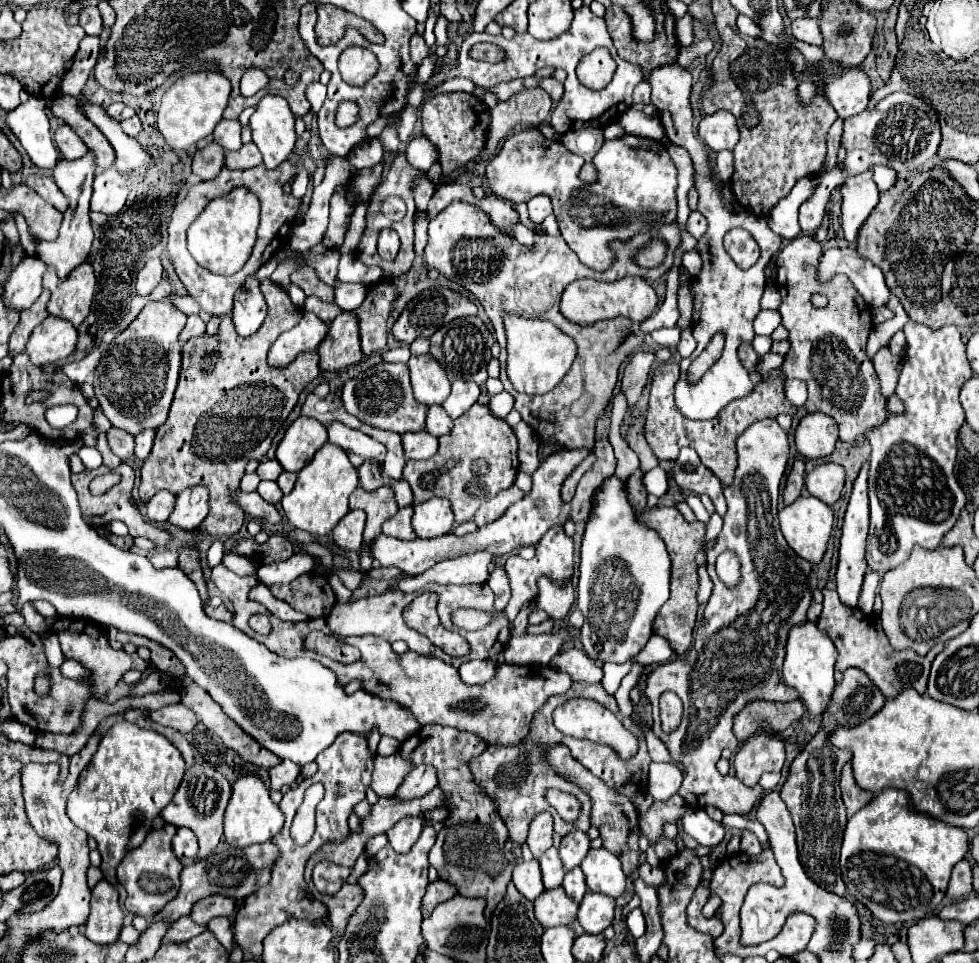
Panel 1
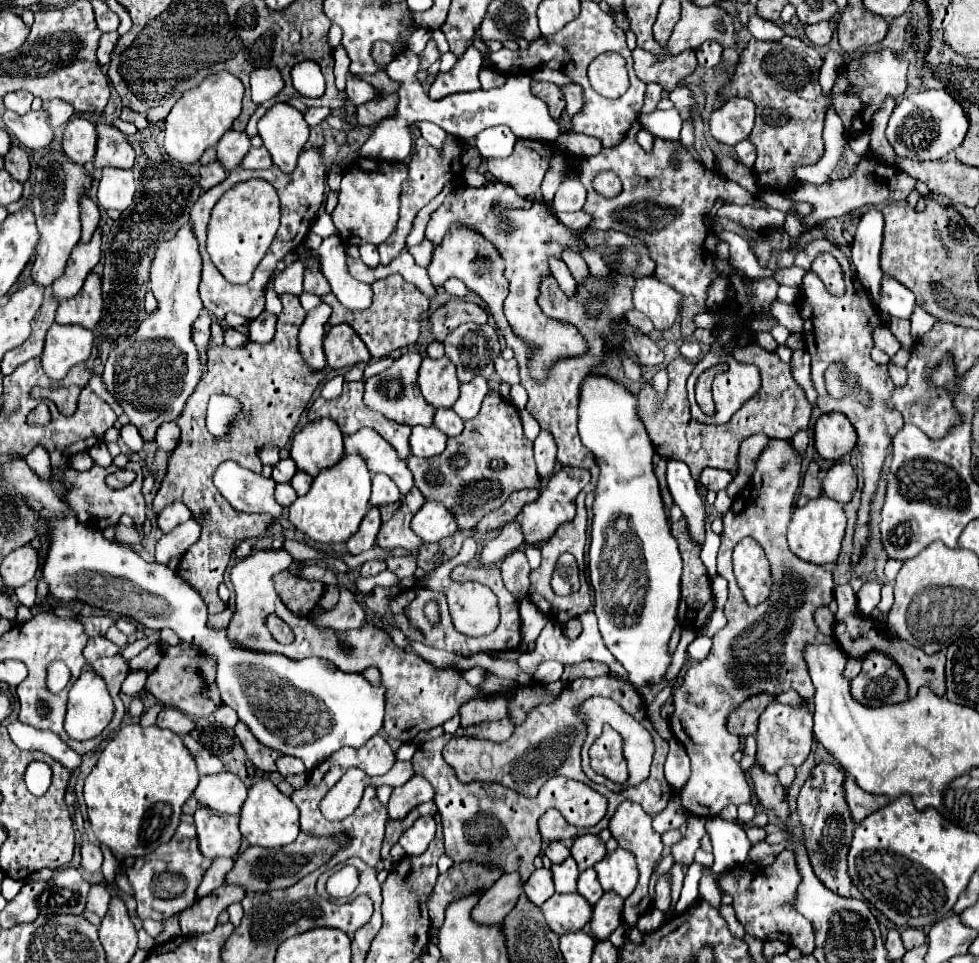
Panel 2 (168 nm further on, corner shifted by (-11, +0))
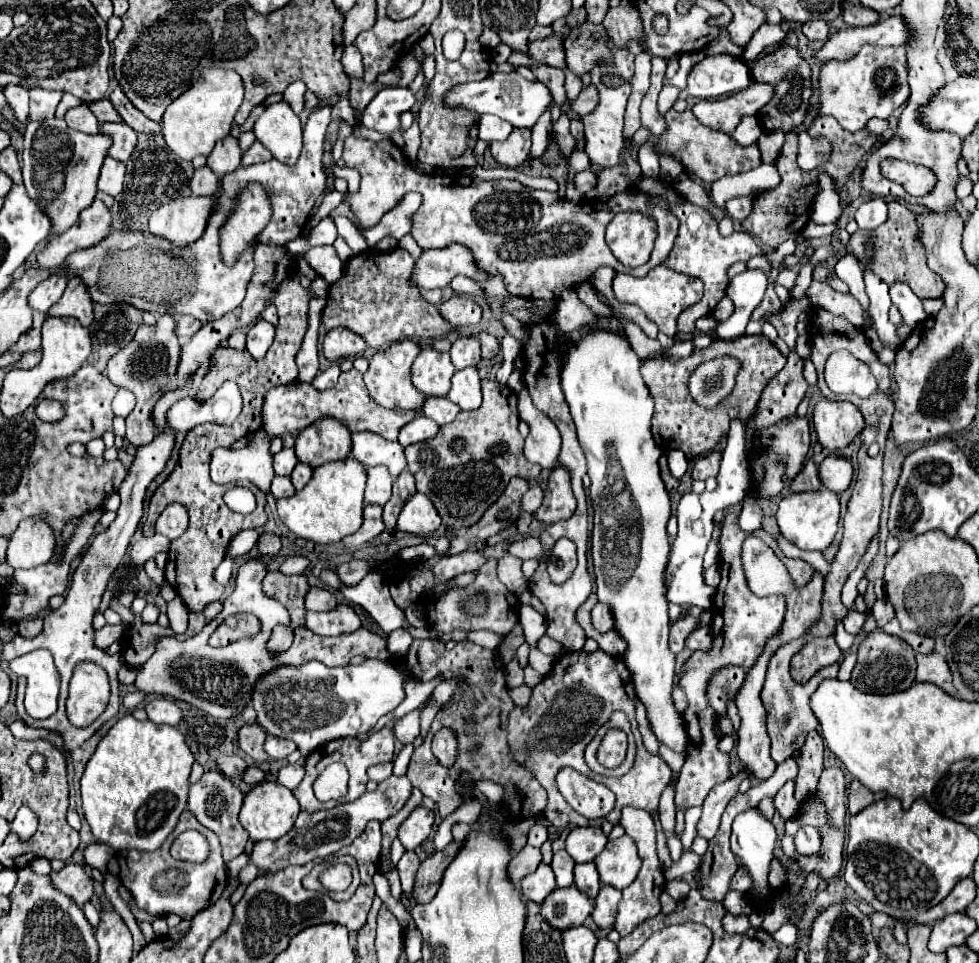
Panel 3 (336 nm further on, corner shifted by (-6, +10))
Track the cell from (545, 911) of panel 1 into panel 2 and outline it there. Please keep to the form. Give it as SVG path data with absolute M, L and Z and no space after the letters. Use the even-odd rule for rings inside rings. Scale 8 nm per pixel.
M573 892L551 896L547 904L541 906L541 910L545 914L549 928L561 936L567 932L581 930L591 920L593 906L587 900L583 900L583 896Z

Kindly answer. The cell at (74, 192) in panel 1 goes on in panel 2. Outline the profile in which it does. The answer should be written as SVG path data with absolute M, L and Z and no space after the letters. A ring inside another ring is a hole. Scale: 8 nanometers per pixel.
M101 230L95 232L95 236L91 238L89 244L77 244L73 248L63 276L59 276L51 284L51 296L55 300L69 300L81 290L87 274L93 270L93 266L101 258L99 246L101 246Z

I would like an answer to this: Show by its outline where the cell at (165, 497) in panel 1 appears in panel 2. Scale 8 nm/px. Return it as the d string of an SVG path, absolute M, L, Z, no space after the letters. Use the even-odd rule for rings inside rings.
M175 502L175 504L169 504L169 506L157 516L157 524L159 524L161 532L167 534L167 532L171 532L175 526L187 522L189 518L191 518L191 510L189 510L185 504Z

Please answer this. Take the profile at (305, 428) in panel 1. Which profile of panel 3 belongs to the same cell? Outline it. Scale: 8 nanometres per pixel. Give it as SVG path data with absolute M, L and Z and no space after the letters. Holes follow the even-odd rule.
M320 418L302 430L294 444L300 462L316 468L326 462L344 460L350 452L350 430L336 418Z

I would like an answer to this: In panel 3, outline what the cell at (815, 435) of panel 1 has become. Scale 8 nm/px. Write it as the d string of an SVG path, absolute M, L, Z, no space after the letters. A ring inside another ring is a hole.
M820 400L814 408L816 436L818 442L828 450L846 448L862 428L862 414L850 402Z

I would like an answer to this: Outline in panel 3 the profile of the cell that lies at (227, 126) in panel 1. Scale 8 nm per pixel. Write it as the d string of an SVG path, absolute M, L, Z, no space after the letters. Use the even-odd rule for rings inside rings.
M228 134L222 142L218 142L218 146L214 146L214 150L208 156L208 166L218 174L228 174L232 170L236 170L240 166L240 158L242 158L242 150L238 140Z

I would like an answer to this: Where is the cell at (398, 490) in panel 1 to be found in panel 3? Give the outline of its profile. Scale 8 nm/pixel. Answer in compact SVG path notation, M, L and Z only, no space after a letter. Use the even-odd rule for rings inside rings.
M358 432L352 434L352 452L358 462L364 466L386 466L394 478L406 468L404 448L398 442L386 442L378 434L370 432Z

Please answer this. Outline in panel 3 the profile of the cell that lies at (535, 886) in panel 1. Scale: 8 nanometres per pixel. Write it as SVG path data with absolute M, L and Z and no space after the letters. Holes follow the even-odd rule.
M540 864L532 874L528 874L522 882L522 892L528 900L532 902L542 902L554 888L556 888L556 880L554 880L554 872L548 864Z

